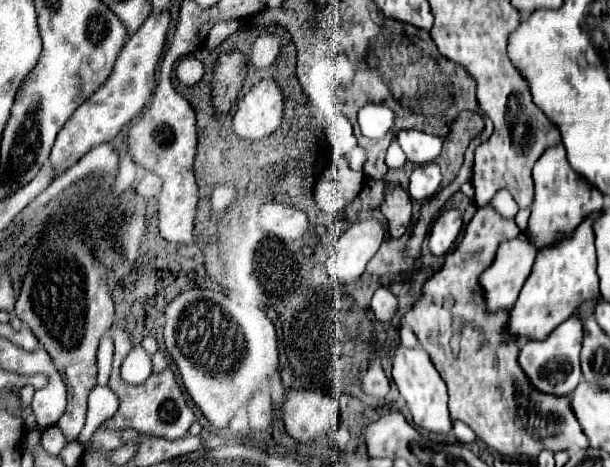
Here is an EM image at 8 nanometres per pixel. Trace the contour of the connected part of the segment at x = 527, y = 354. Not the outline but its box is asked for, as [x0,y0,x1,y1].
[520,315,584,393]

